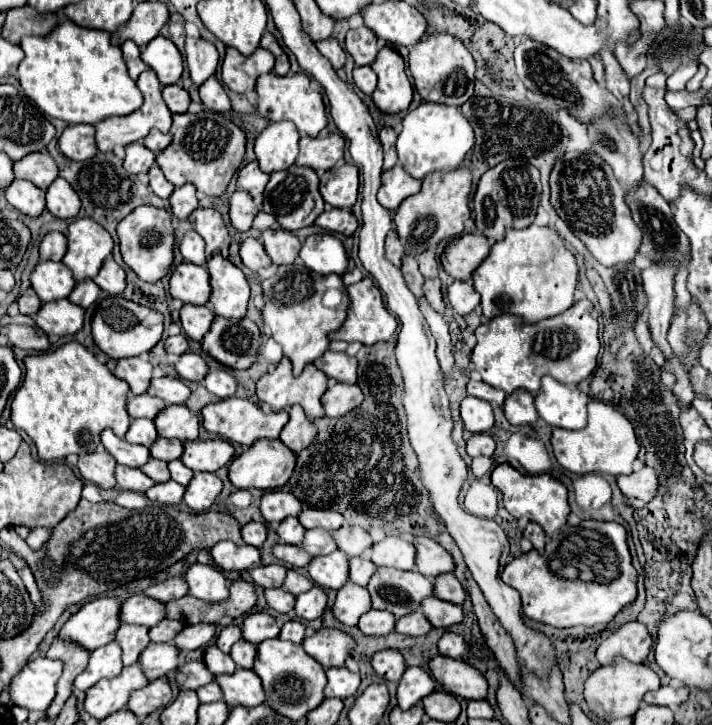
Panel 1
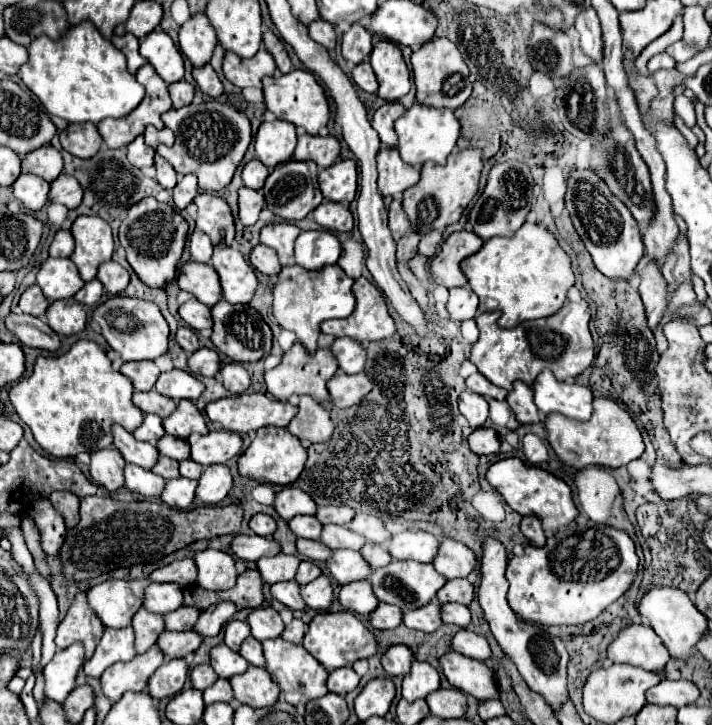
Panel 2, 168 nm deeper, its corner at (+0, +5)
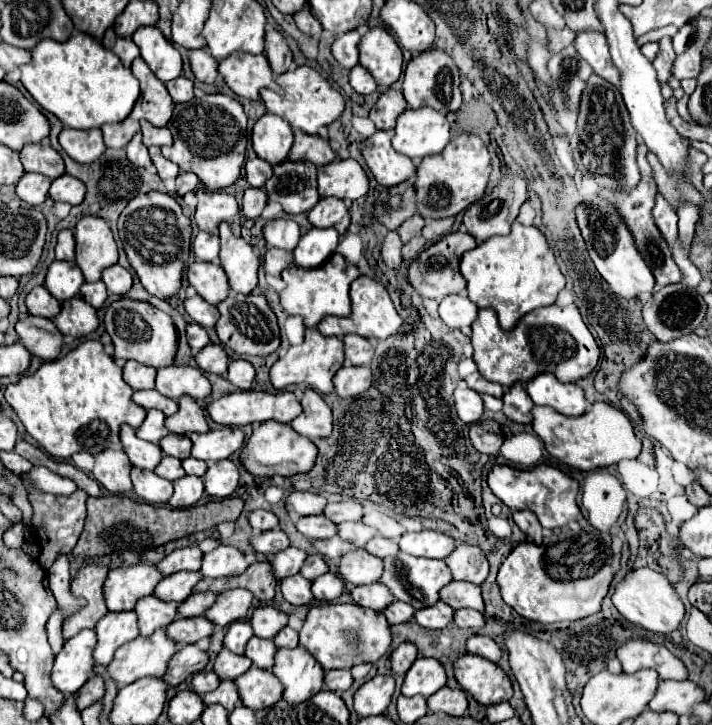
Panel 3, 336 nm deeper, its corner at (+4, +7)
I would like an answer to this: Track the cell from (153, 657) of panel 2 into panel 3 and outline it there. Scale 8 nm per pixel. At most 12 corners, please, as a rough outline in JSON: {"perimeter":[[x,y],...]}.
{"perimeter":[[159,629],[117,649],[117,687],[163,677],[177,645]]}

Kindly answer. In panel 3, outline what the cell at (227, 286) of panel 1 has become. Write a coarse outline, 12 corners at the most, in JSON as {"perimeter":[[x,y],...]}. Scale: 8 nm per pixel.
{"perimeter":[[219,225],[219,261],[231,291],[249,295],[259,257],[251,245]]}

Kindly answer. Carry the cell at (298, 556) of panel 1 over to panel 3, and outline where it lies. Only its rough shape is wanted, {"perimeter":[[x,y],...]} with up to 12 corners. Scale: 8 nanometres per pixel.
{"perimeter":[[331,539],[313,541],[319,555],[339,559],[355,545],[341,541]]}

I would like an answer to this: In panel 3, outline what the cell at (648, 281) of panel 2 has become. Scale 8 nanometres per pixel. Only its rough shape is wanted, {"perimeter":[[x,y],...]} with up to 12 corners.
{"perimeter":[[637,147],[643,179],[633,193],[601,191],[615,203],[655,277],[655,289],[679,283],[671,249],[655,227],[657,187],[647,149]]}

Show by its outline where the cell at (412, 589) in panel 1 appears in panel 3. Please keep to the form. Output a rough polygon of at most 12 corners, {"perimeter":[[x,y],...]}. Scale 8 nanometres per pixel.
{"perimeter":[[399,553],[383,559],[383,583],[415,609],[439,601],[447,565]]}

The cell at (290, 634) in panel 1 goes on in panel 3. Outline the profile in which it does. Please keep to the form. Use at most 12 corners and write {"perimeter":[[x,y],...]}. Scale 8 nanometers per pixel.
{"perimeter":[[291,627],[275,635],[277,647],[297,647],[299,635]]}

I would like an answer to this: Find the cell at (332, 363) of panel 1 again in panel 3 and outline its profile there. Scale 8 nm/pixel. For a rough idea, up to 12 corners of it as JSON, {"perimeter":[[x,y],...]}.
{"perimeter":[[345,335],[345,363],[369,365],[373,345],[365,337]]}

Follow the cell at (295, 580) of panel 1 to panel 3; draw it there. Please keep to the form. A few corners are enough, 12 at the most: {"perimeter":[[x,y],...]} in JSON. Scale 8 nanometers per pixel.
{"perimeter":[[309,555],[301,567],[301,575],[309,581],[327,573],[321,555]]}

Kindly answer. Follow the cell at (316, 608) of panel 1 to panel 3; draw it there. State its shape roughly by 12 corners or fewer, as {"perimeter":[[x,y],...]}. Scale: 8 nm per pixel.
{"perimeter":[[333,573],[313,579],[317,601],[333,601],[343,593],[343,581]]}

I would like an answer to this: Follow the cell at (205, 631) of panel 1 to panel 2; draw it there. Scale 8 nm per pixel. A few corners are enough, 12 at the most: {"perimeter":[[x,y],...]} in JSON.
{"perimeter":[[217,603],[201,613],[195,631],[219,635],[237,613],[235,603]]}

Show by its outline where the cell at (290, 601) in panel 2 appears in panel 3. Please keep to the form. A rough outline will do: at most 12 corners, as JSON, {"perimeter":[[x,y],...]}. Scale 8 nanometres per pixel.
{"perimeter":[[301,575],[281,581],[283,599],[307,605],[313,595],[311,581]]}

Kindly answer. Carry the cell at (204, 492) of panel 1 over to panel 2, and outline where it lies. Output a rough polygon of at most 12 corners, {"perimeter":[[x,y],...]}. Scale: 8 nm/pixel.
{"perimeter":[[227,465],[205,467],[197,499],[219,503],[233,487]]}

